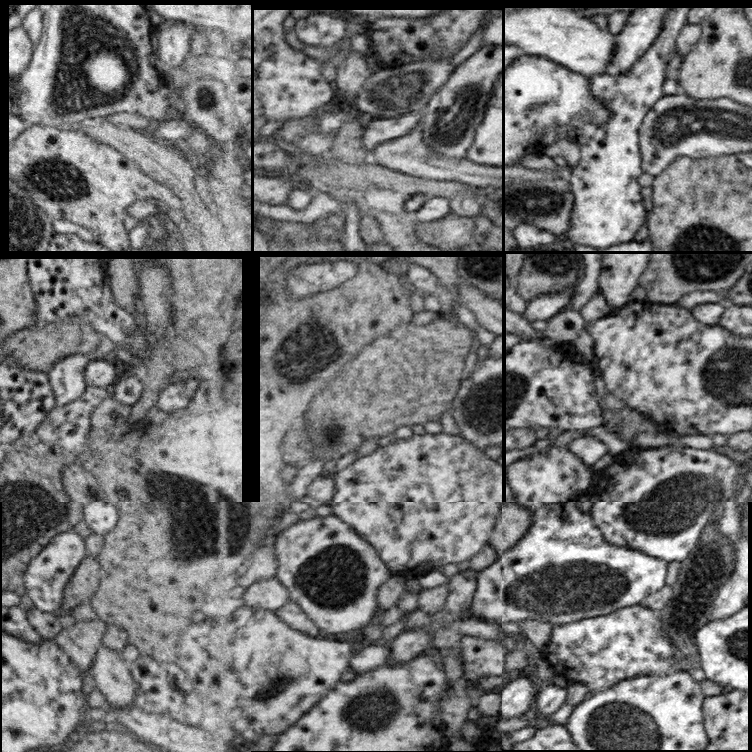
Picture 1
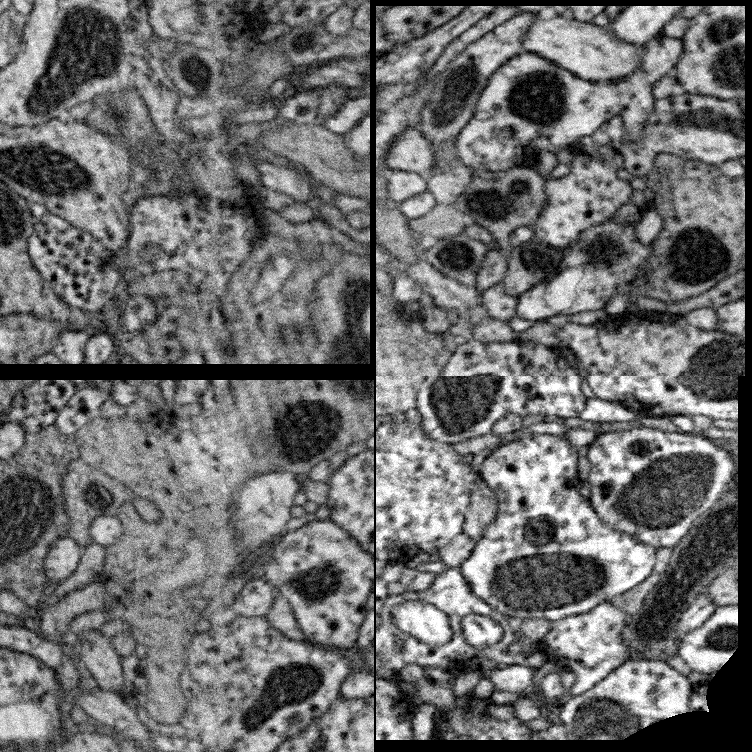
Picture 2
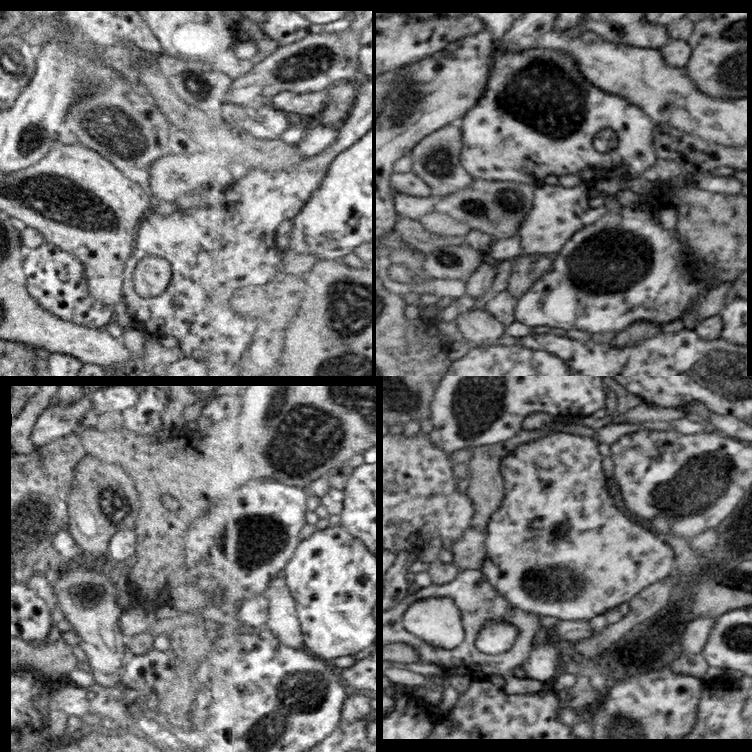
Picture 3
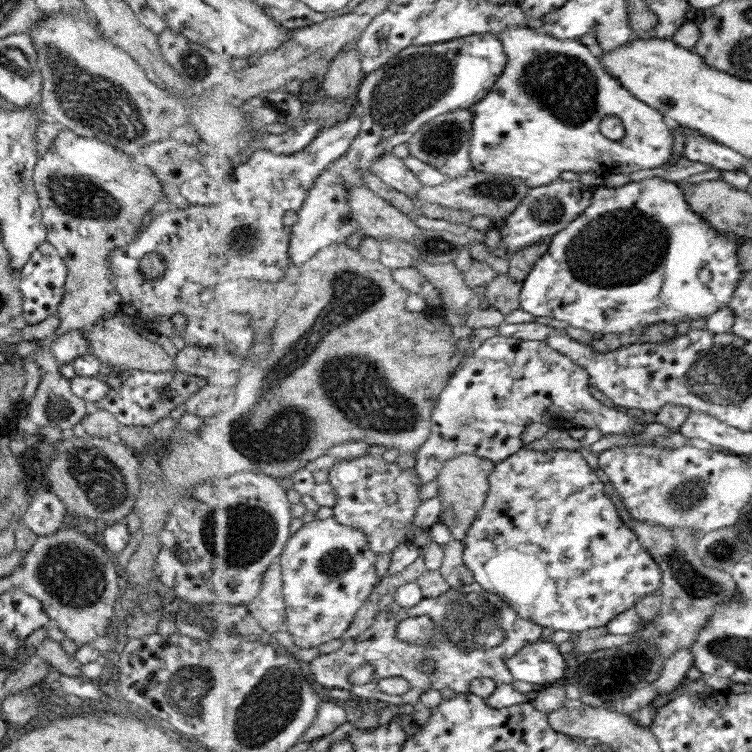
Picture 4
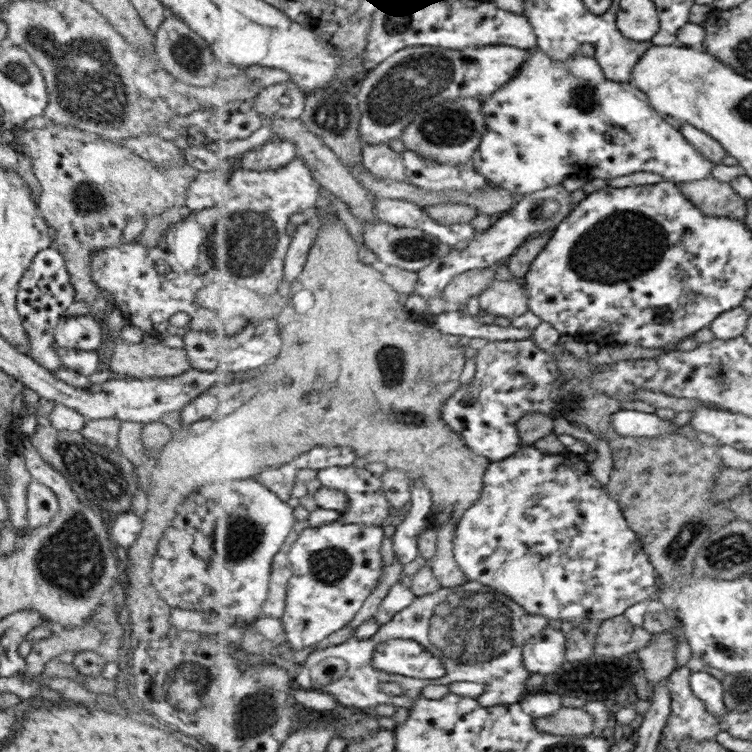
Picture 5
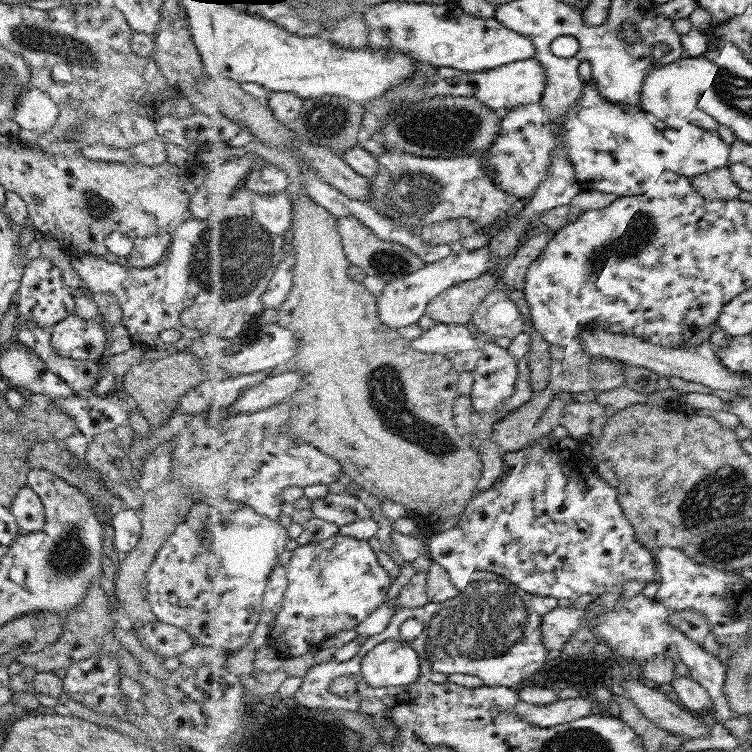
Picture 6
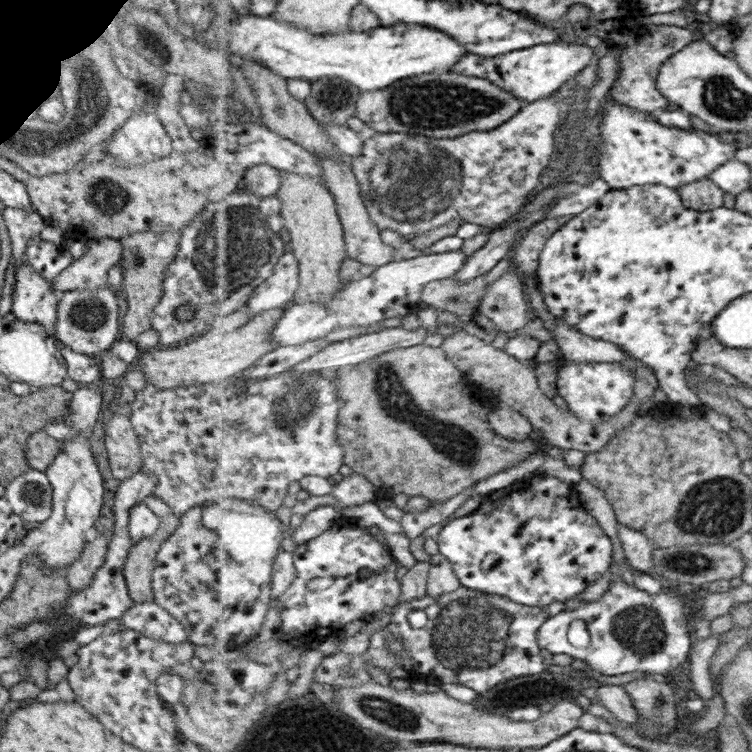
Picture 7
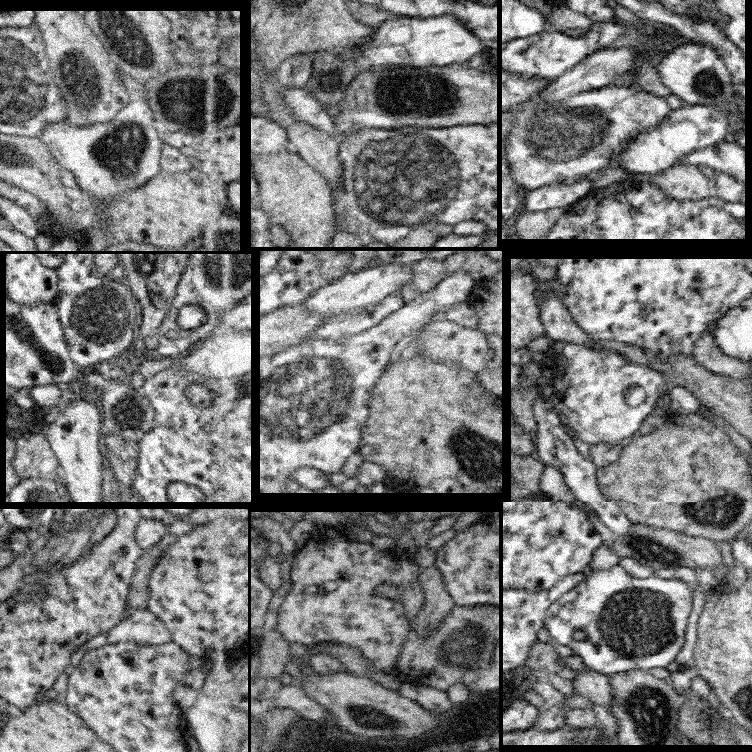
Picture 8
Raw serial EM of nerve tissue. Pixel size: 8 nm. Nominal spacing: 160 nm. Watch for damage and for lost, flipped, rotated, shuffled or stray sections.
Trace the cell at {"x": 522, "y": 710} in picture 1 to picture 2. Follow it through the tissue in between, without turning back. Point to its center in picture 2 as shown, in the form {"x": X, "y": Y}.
{"x": 513, "y": 679}

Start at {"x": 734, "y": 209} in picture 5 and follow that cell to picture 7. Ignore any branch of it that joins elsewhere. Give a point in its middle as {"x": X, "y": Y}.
{"x": 706, "y": 195}

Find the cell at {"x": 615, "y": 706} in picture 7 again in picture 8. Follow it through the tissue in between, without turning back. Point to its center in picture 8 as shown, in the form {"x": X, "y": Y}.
{"x": 596, "y": 686}

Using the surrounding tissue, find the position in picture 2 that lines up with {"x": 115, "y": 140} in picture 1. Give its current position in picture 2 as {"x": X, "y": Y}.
{"x": 100, "y": 123}

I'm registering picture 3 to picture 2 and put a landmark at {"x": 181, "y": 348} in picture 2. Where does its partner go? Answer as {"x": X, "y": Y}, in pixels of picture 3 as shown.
{"x": 184, "y": 371}

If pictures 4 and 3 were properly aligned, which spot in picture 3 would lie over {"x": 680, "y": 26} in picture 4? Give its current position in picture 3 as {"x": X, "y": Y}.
{"x": 674, "y": 39}

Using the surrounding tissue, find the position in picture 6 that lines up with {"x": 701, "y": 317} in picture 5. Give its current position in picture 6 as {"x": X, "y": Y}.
{"x": 707, "y": 305}

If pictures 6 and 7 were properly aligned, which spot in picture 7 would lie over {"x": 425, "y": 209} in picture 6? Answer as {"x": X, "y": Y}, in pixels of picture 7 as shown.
{"x": 431, "y": 197}

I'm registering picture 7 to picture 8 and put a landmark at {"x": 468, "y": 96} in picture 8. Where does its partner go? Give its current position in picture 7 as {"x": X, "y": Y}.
{"x": 473, "y": 100}

